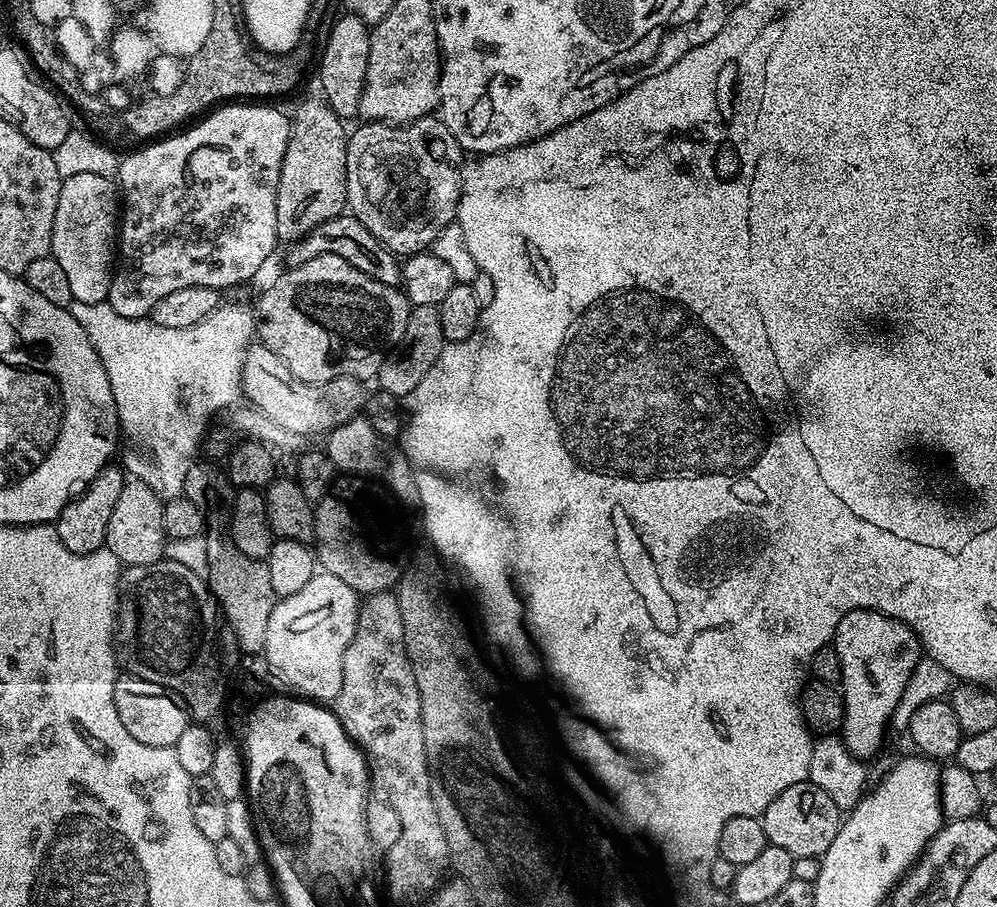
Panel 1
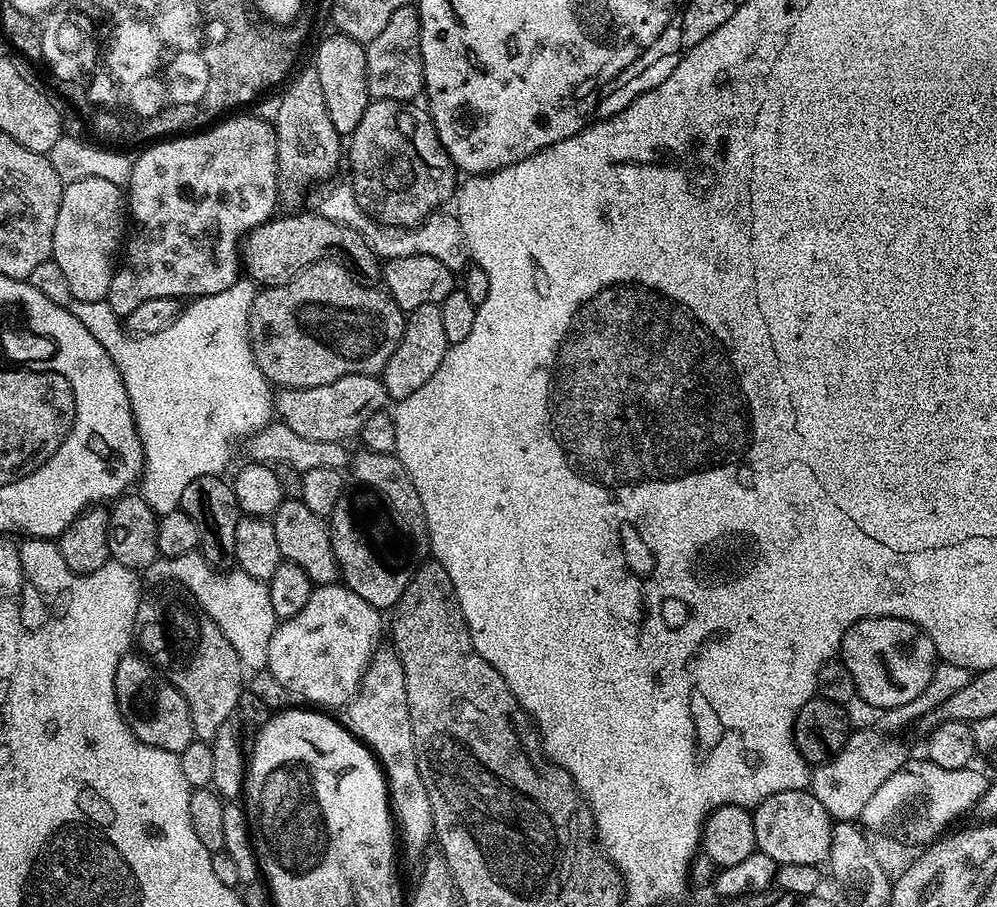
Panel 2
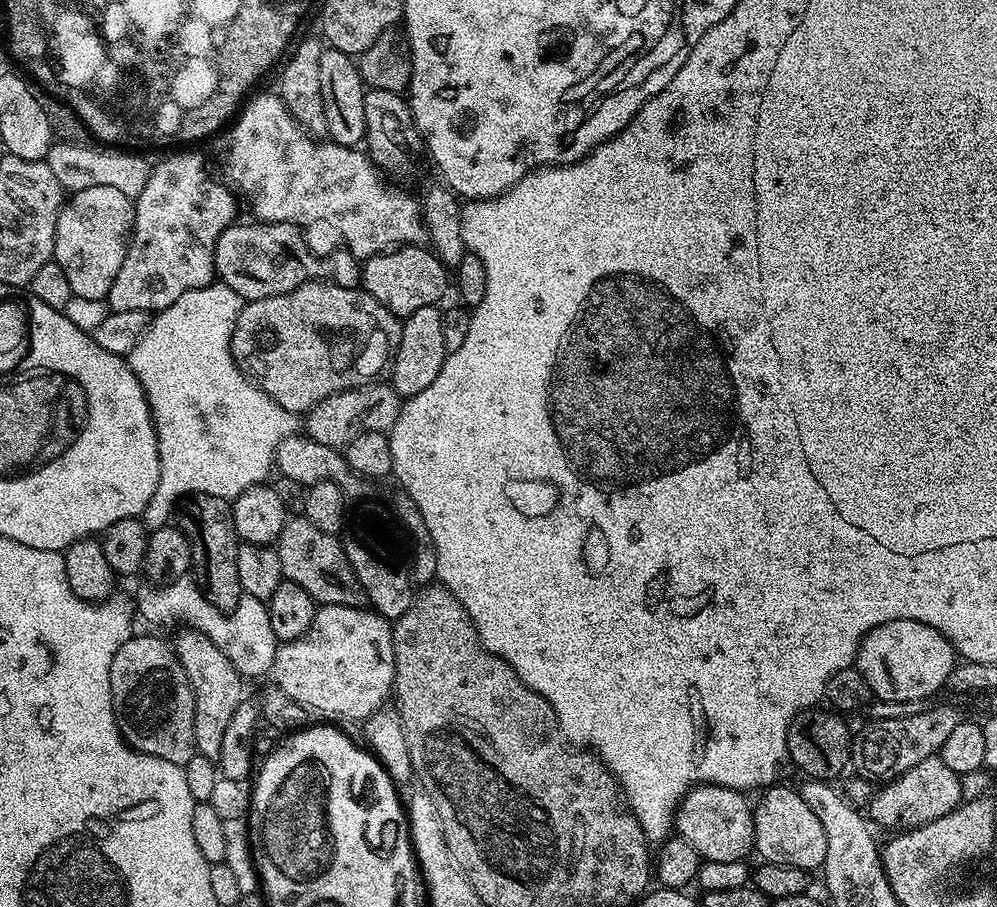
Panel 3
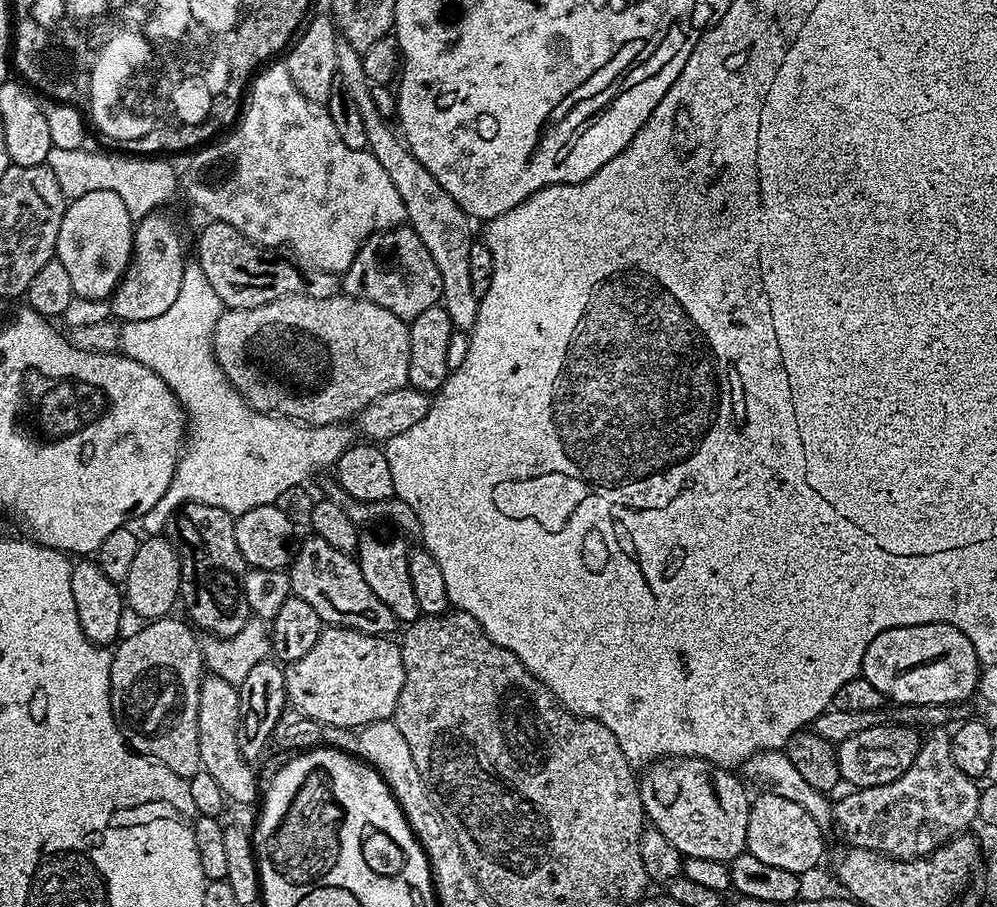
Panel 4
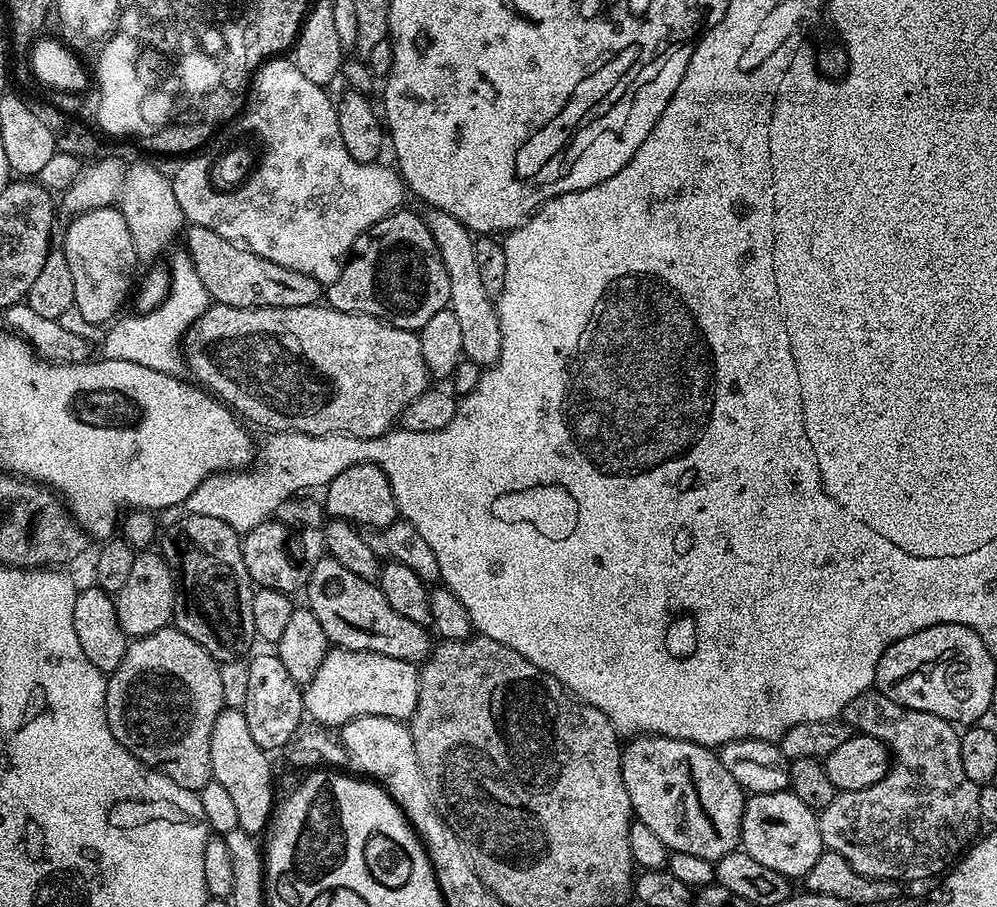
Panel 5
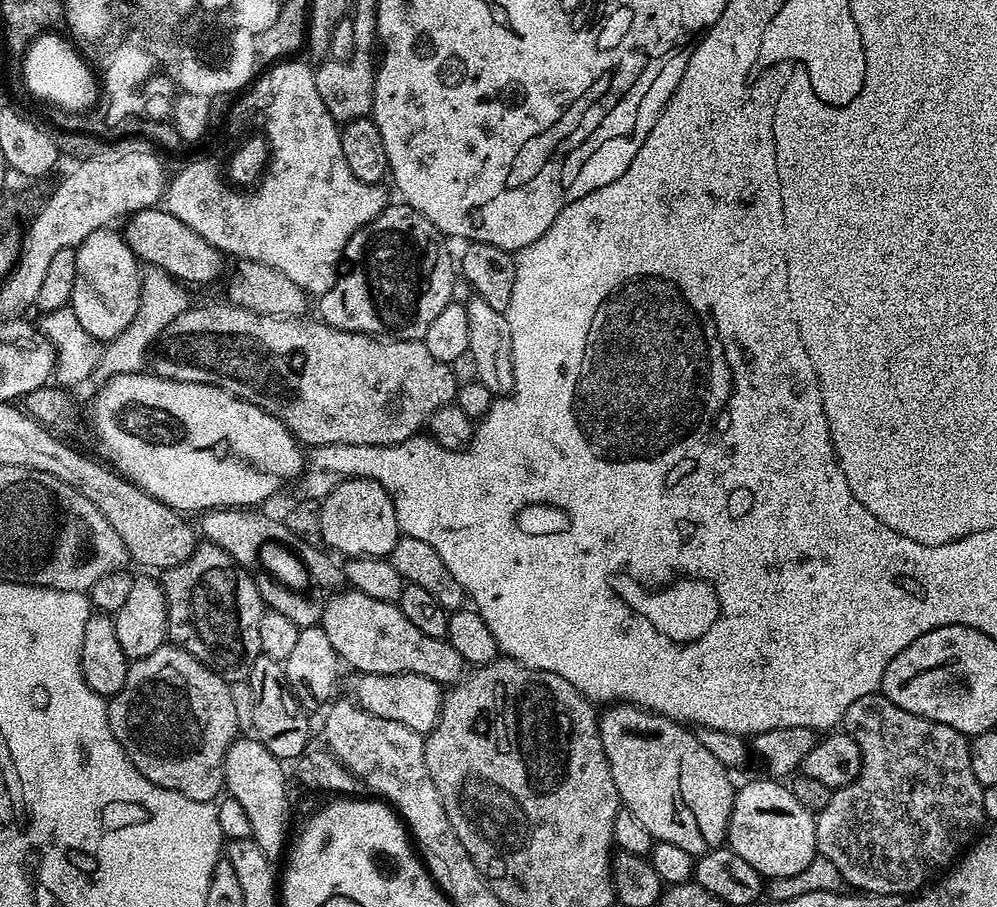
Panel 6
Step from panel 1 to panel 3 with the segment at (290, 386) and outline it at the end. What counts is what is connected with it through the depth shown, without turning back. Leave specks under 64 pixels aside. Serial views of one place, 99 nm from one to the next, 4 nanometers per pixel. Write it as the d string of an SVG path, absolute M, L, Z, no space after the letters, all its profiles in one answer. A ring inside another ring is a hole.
M373 382L364 384L360 388L342 390L338 394L332 394L330 398L318 402L318 406L314 406L306 413L306 435L314 442L322 442L322 446L343 449L360 432L391 433L394 422L398 422L401 407L402 398L388 382Z

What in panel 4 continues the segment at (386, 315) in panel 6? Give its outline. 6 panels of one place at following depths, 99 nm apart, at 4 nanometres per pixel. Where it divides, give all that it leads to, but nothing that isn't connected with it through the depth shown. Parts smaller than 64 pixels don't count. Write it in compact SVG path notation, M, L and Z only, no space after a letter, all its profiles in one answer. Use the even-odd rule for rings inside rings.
M409 226L391 228L378 232L369 238L358 250L354 262L342 273L342 292L345 296L353 296L366 302L374 302L374 306L382 306L382 310L390 310L399 320L410 322L422 314L422 310L430 310L430 306L441 303L442 277L437 263L430 256L430 251L422 244L422 240Z

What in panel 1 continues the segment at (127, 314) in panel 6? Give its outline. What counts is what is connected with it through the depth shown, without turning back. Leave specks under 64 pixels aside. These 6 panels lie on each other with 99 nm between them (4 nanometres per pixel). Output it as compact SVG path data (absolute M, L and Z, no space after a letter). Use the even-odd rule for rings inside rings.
M74 174L63 177L58 194L58 210L54 210L50 255L66 273L73 300L83 304L107 301L114 265L118 260L118 188L109 177L102 174Z

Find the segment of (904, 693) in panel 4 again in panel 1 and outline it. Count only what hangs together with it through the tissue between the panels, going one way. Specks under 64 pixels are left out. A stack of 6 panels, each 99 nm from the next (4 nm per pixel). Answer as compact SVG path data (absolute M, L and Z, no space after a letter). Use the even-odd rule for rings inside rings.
M869 608L850 610L834 637L838 662L842 666L839 687L844 697L842 739L856 756L872 756L884 744L884 727L889 727L894 710L906 690L914 666L922 658L922 641L900 620Z

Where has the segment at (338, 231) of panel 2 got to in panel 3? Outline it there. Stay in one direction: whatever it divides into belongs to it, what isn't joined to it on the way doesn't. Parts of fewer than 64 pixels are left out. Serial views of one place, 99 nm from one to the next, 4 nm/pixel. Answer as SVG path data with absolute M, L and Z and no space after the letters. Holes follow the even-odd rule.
M233 222L218 238L214 262L219 283L230 286L241 301L261 300L286 294L311 280L326 280L330 284L358 288L362 284L362 264L347 250L332 252L329 256L315 256L304 241L301 225L286 222Z

